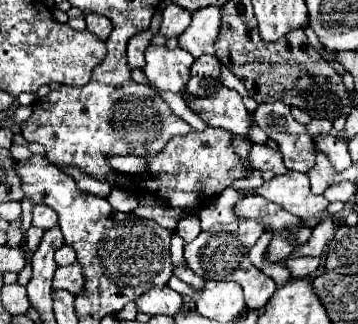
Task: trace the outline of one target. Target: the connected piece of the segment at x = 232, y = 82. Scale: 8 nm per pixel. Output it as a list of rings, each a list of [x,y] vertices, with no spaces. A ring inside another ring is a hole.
[[[222,65],[220,79],[222,79],[222,85],[238,92],[244,103],[246,103],[246,109],[248,109],[248,111],[254,111],[254,109],[256,109],[256,101],[249,96],[245,85],[232,72],[230,72],[227,67],[224,67],[224,65]]]

